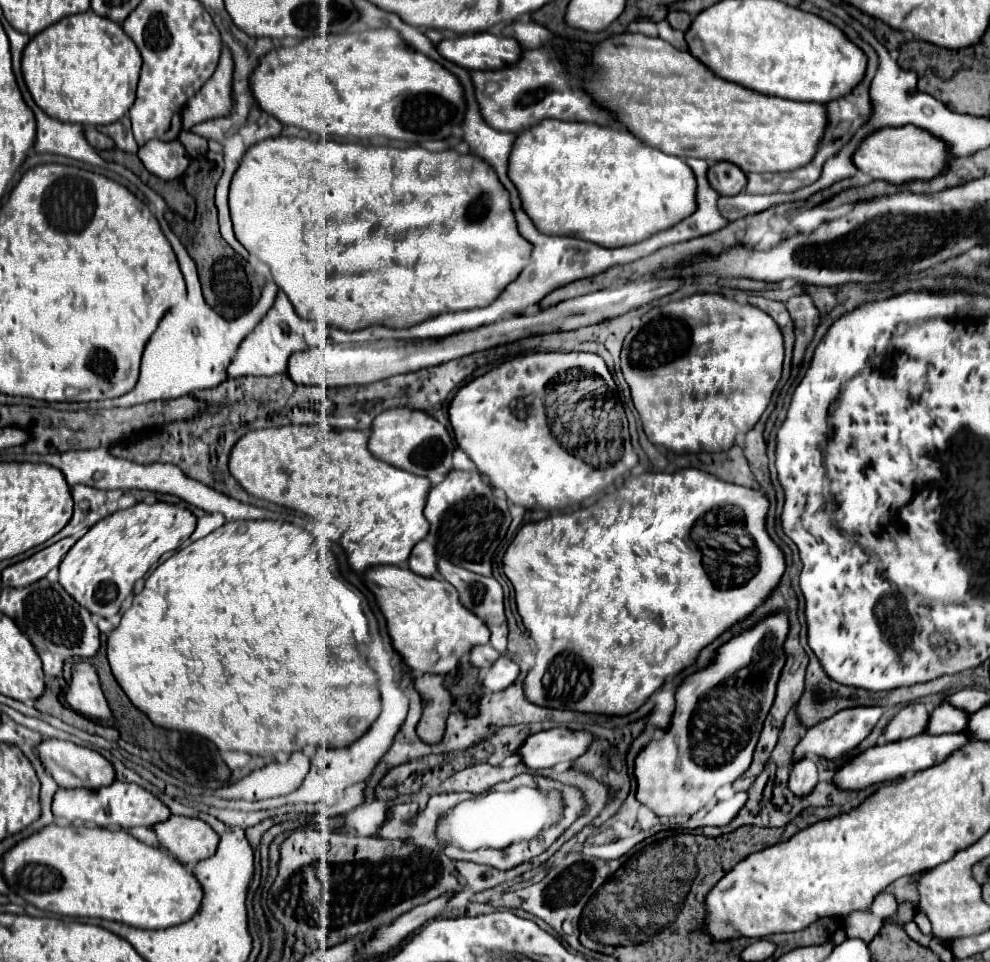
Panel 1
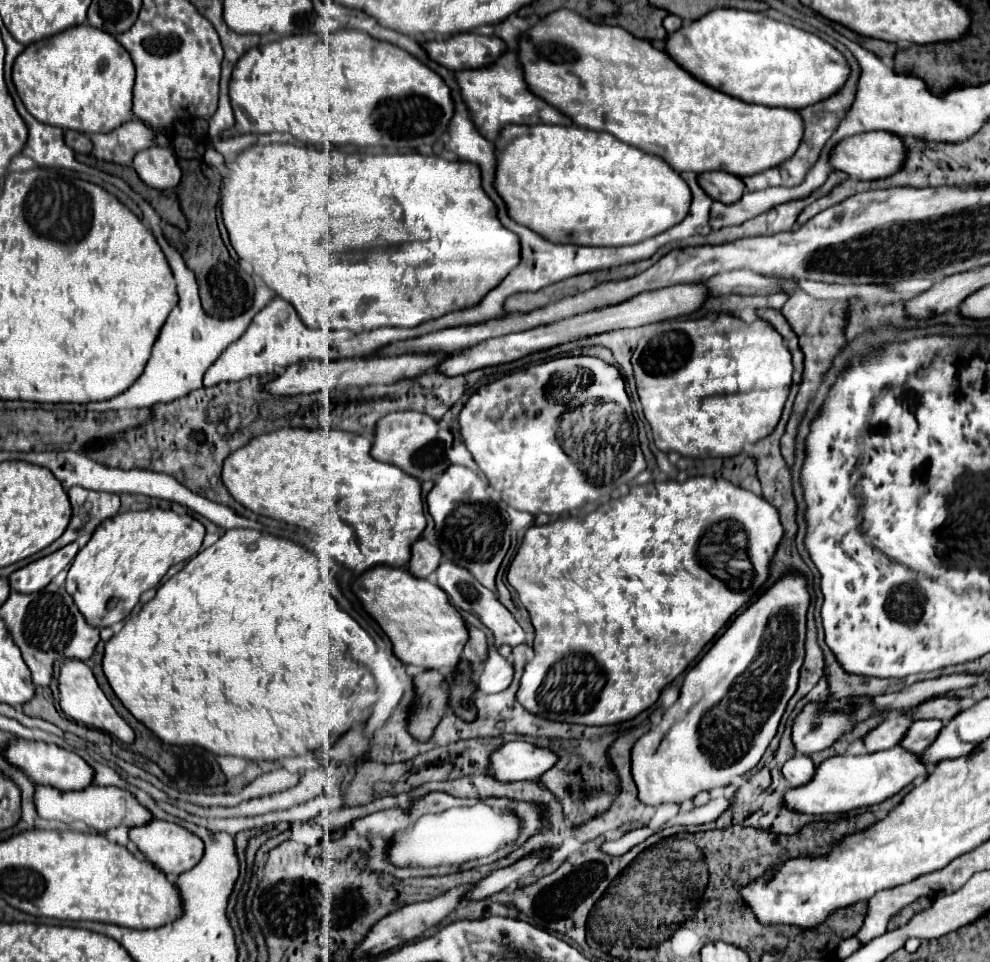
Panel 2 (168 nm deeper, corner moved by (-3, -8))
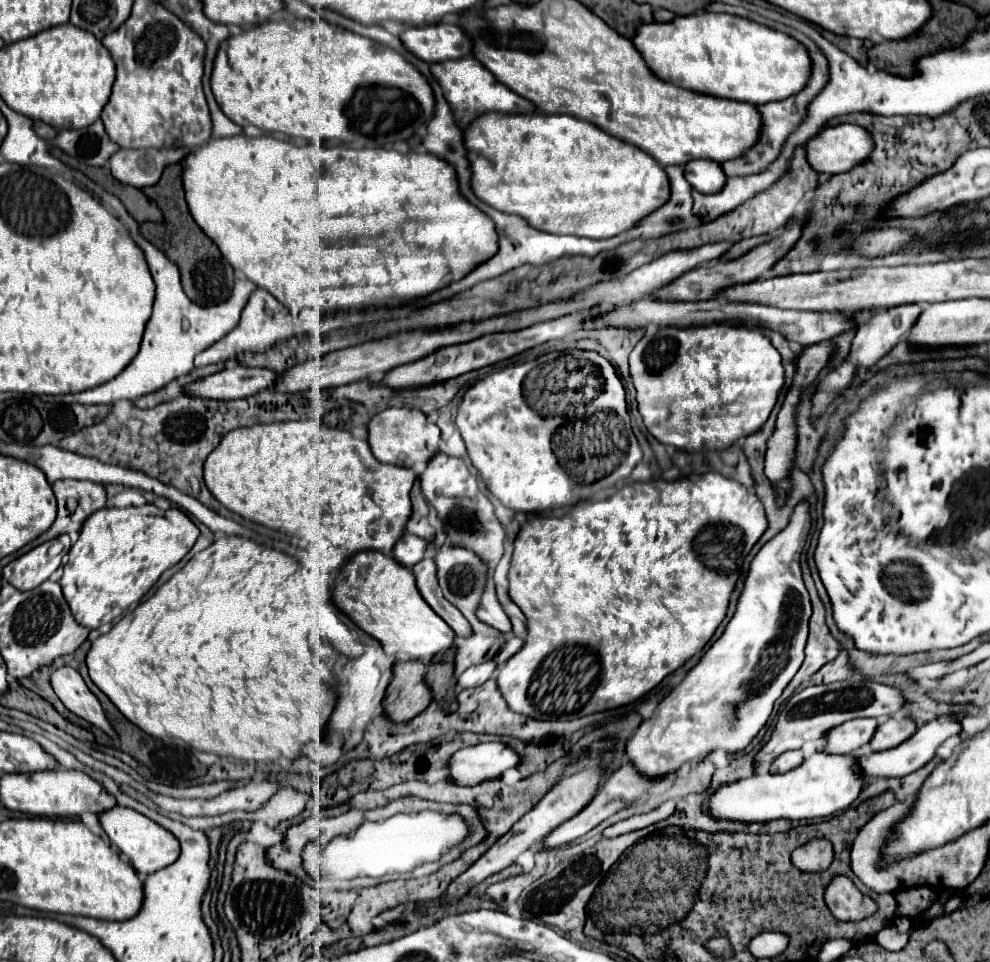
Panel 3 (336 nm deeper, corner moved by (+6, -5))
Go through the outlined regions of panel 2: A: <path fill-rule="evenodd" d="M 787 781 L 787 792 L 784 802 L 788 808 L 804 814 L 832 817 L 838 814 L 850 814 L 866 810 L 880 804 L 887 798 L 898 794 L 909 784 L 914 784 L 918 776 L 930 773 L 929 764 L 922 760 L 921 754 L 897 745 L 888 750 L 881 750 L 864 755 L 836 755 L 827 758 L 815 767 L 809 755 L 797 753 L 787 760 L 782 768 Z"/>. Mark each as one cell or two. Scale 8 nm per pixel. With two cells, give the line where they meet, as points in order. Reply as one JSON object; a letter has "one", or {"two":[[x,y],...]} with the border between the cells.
{"A":{"two":[[816,767],[812,778],[806,783],[788,788]]}}

